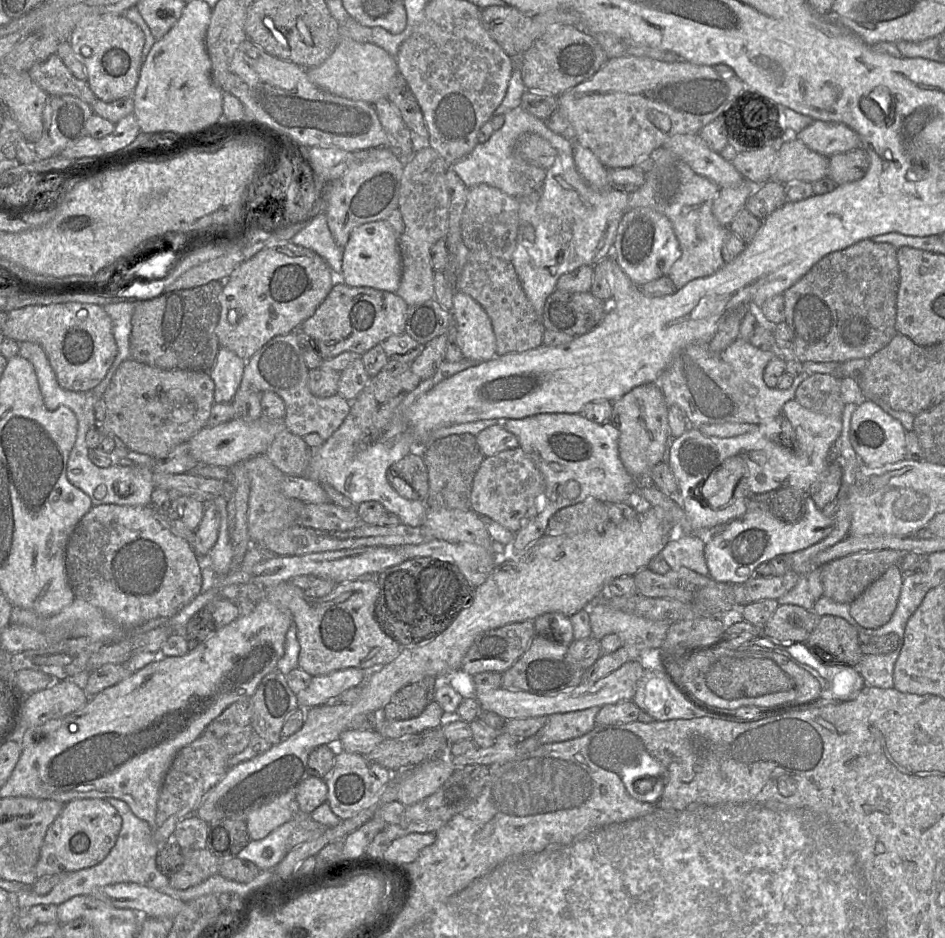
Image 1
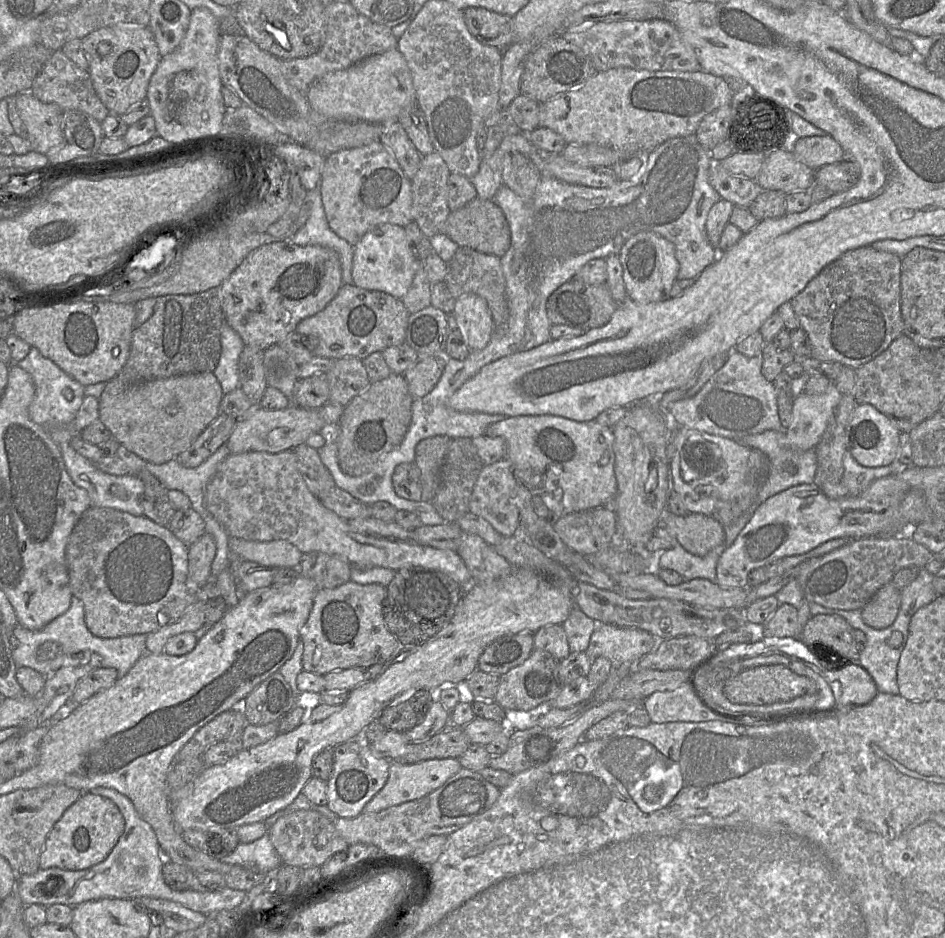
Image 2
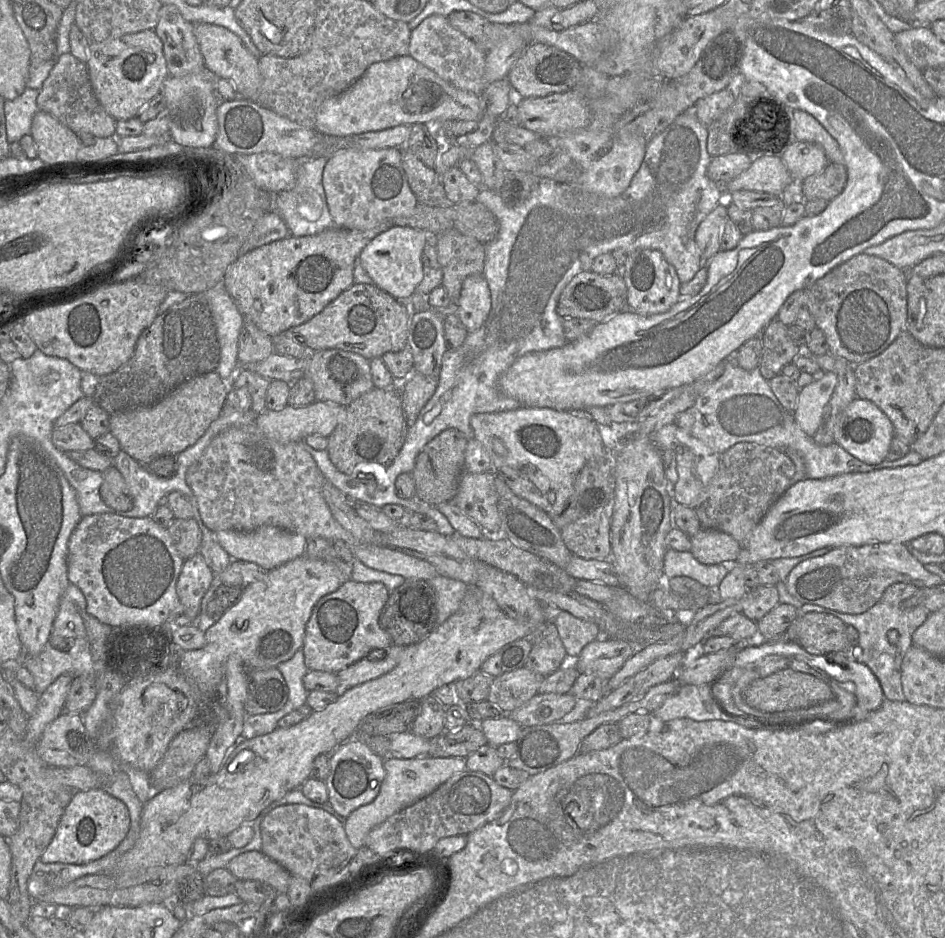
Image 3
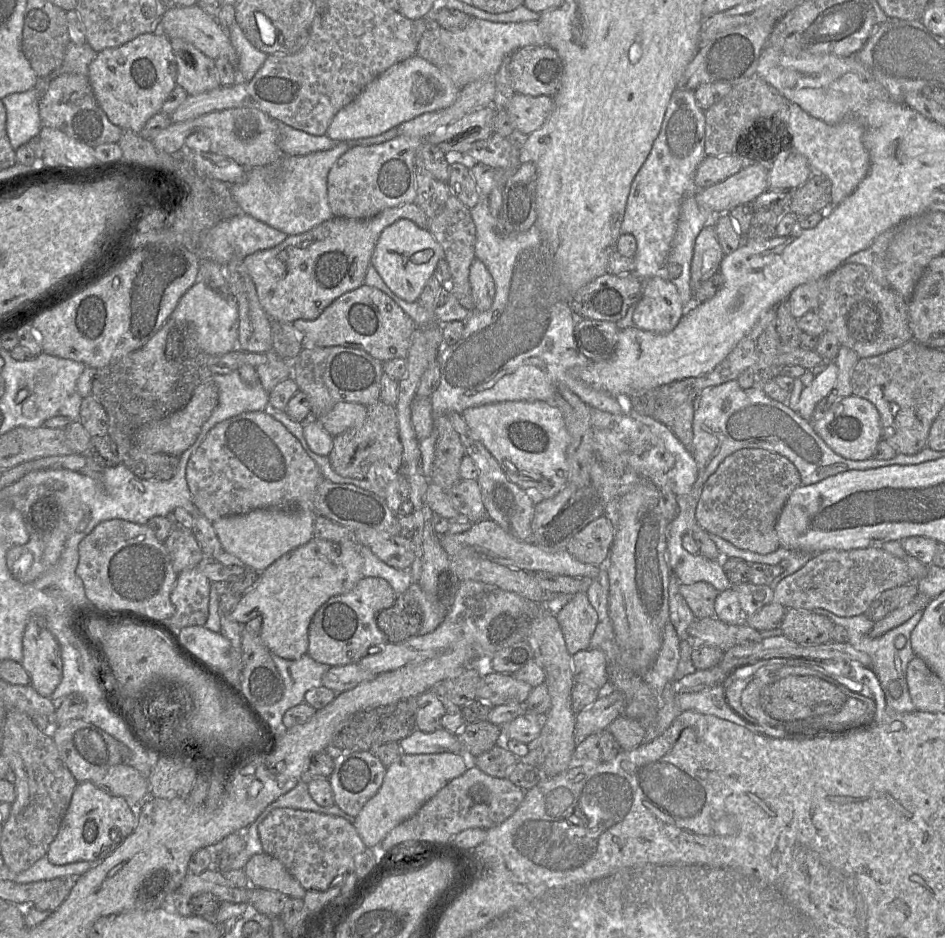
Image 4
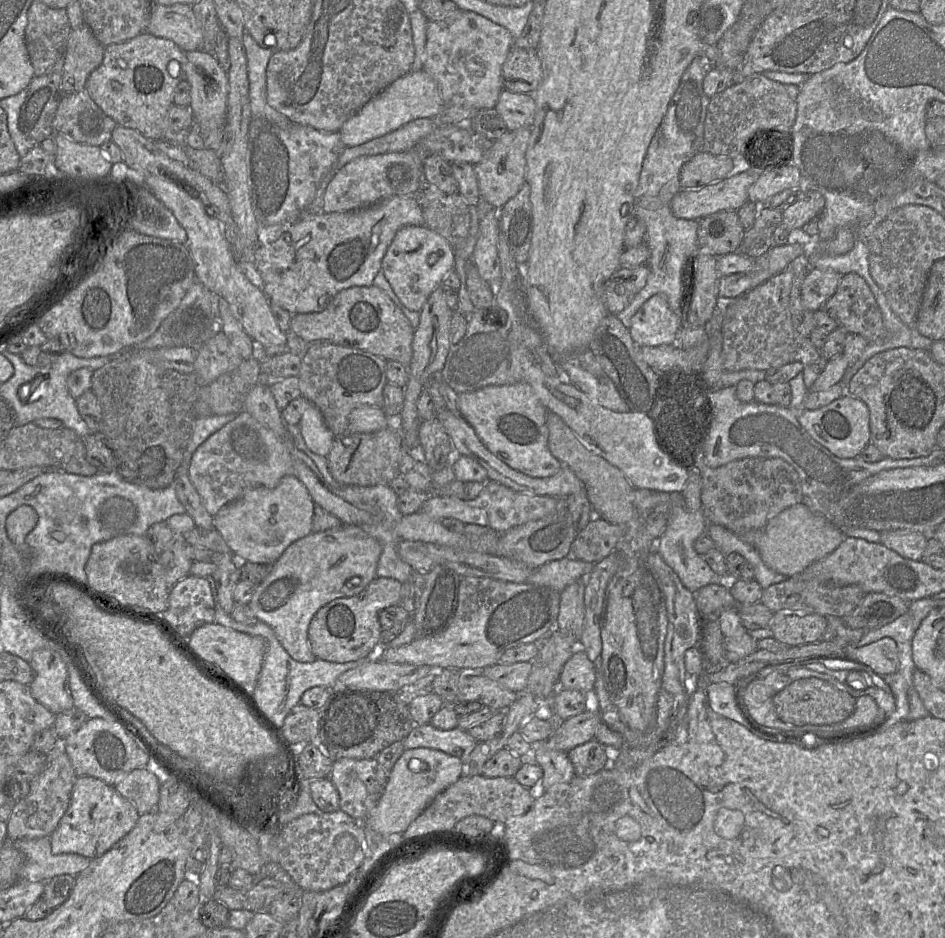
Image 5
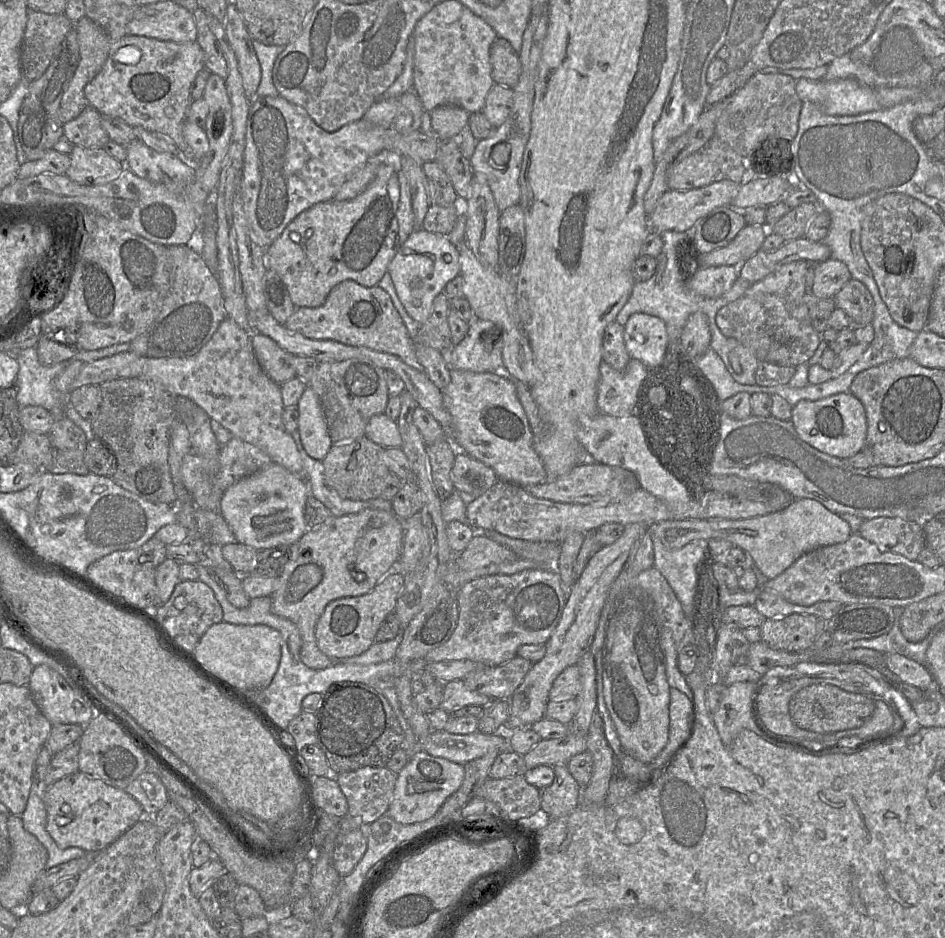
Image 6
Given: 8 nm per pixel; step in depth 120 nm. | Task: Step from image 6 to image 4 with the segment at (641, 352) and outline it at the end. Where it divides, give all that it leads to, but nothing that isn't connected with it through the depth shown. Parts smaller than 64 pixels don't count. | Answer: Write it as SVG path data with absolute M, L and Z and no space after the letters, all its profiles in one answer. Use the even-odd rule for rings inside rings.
M652 277L642 282L642 295L636 303L632 320L641 330L668 333L685 313L686 306L676 286L660 277Z

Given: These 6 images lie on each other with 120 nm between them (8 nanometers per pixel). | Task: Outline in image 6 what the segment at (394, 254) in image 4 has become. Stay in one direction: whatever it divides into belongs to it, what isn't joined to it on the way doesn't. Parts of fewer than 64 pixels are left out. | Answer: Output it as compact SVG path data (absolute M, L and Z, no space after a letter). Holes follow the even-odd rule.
M416 229L400 246L388 264L387 272L404 309L421 325L427 321L435 297L443 293L445 285L460 274L459 251L447 235Z

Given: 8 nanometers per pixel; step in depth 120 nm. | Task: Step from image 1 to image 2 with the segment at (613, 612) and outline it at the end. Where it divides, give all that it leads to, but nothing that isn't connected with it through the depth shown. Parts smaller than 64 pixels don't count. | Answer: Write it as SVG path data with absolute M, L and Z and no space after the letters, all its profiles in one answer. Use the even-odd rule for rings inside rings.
M596 623L585 652L592 662L602 656L615 667L623 663L637 662L653 651L657 644L658 639L647 631L635 627Z

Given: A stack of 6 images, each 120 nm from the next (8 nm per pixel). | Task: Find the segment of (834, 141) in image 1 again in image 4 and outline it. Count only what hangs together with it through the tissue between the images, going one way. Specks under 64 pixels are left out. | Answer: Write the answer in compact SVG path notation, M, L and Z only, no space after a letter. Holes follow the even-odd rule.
M796 150L781 152L768 165L768 189L797 189L812 174L808 160Z

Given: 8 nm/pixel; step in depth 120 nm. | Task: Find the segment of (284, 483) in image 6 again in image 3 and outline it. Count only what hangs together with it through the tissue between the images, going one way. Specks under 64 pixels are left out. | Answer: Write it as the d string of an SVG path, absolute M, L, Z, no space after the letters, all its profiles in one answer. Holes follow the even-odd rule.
M263 526L251 532L218 531L216 540L233 560L255 563L272 570L305 554L307 539L303 535L274 526Z

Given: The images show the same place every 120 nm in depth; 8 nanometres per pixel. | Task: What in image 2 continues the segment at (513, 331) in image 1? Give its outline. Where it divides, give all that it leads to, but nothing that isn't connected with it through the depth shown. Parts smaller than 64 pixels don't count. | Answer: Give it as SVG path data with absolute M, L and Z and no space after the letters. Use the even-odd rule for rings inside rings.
M459 246L452 259L447 262L444 279L455 299L462 294L474 293L483 297L489 306L498 334L505 334L508 327L509 307L506 297L506 279L500 257L470 247Z

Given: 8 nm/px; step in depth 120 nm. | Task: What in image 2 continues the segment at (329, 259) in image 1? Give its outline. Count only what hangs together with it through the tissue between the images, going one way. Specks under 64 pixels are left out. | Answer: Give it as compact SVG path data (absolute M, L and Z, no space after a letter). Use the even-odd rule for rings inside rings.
M321 179L315 188L307 191L305 202L310 207L309 217L290 240L299 246L319 245L333 249L339 256L342 282L352 283L353 245L329 227L322 202Z

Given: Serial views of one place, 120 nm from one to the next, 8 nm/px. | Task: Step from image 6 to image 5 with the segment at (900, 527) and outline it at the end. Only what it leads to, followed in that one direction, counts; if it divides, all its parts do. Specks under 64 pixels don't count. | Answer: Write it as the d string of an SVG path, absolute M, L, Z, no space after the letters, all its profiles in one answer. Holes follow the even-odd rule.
M884 530L880 533L880 541L885 547L895 551L902 557L918 561L922 559L929 536L910 530Z

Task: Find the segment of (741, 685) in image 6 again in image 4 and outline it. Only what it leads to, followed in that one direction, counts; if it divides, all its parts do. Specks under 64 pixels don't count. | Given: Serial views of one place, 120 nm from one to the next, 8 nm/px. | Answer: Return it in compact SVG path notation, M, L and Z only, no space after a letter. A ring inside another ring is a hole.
M724 686L706 688L697 692L676 695L676 704L681 711L695 711L713 715L746 728L746 720L732 709L725 696Z

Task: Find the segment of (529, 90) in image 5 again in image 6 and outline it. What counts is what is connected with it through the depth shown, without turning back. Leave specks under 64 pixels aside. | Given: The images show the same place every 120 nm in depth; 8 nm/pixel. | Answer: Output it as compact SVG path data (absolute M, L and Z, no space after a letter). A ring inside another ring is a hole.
M496 38L490 47L491 75L494 84L514 88L521 74L520 56L503 38Z

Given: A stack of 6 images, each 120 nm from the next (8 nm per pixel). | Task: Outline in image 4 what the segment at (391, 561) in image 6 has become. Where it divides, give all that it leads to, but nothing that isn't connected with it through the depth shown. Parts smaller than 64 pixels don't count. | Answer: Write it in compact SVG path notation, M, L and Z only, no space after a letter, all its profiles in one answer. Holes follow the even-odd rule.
M352 537L339 542L312 538L293 549L266 570L257 584L241 595L230 619L245 625L260 617L260 639L268 650L286 660L297 660L308 650L308 628L315 612L331 597L346 594L361 580L363 558Z

